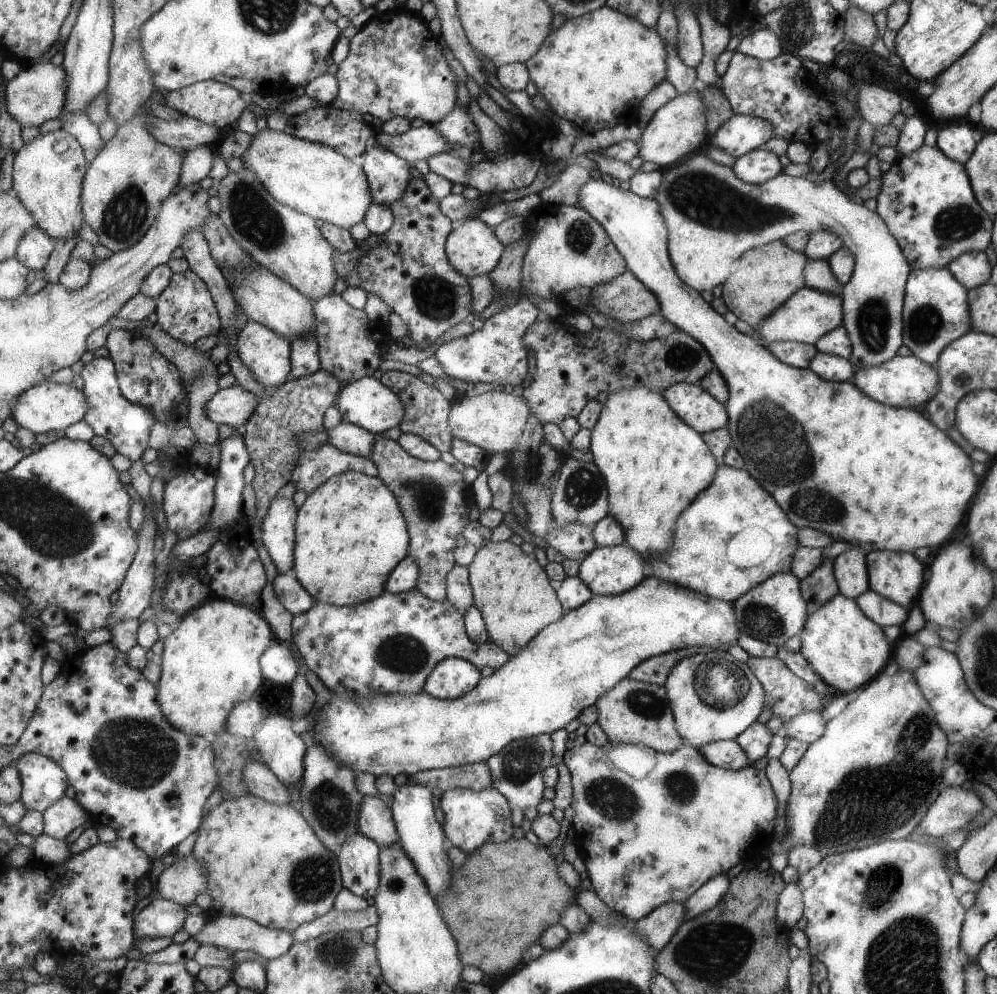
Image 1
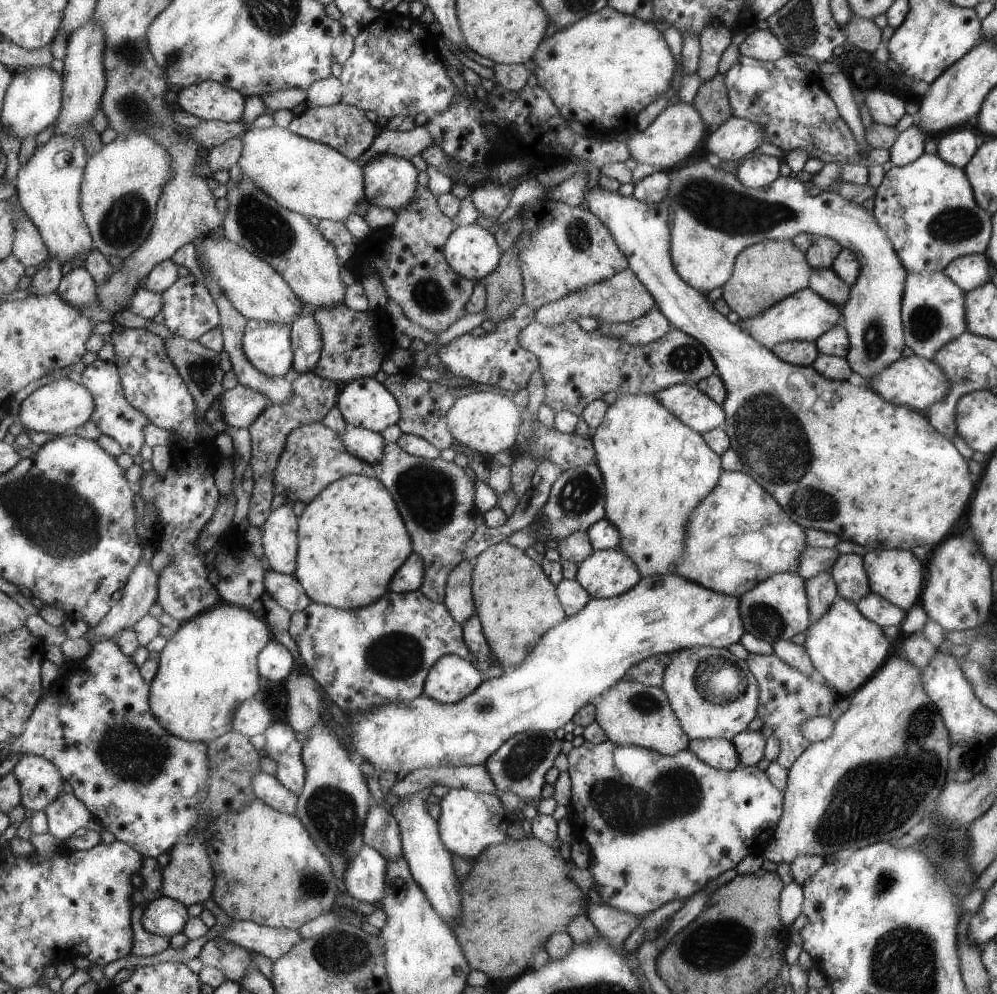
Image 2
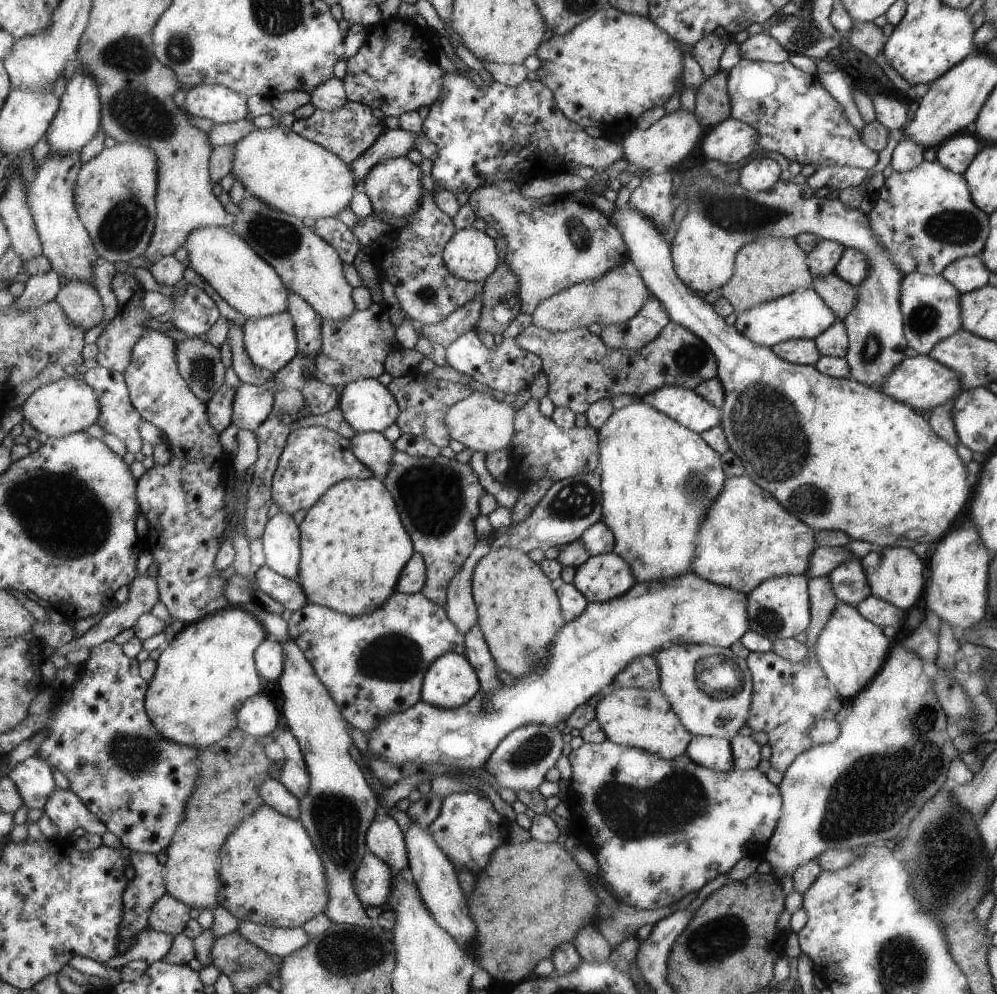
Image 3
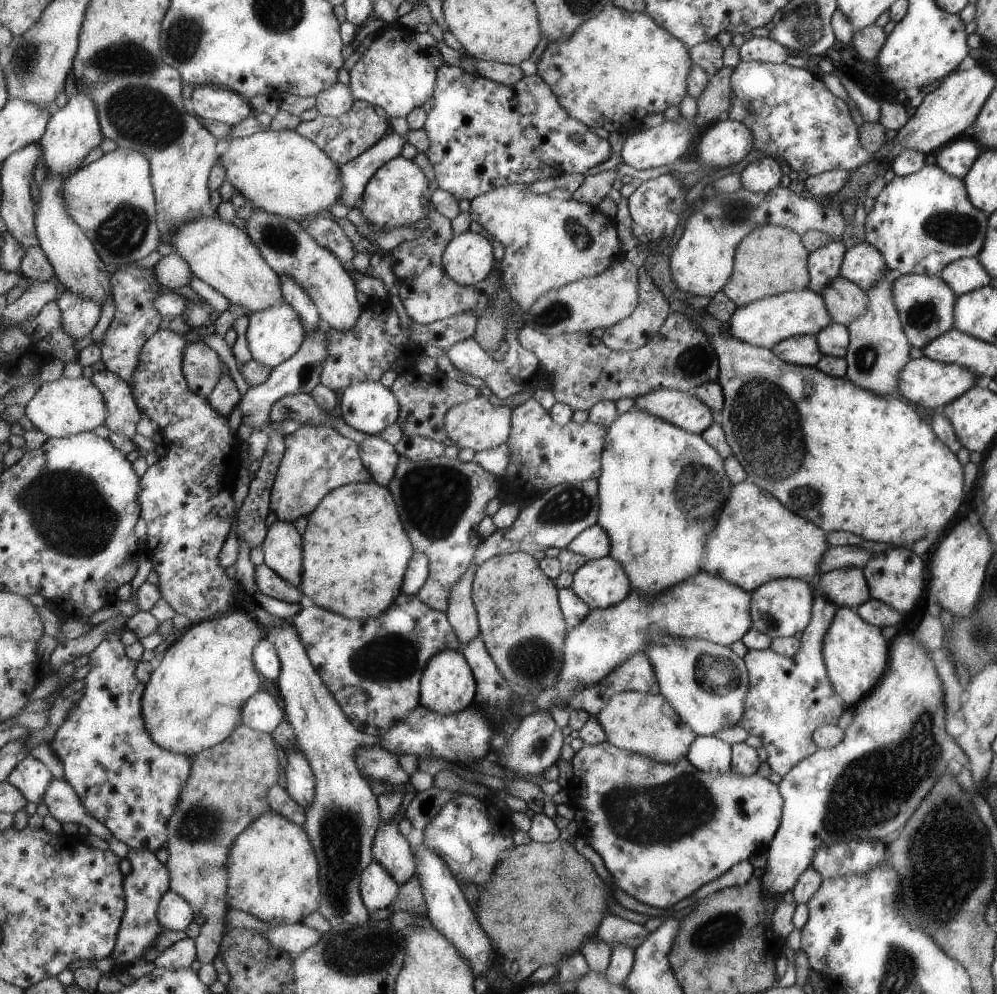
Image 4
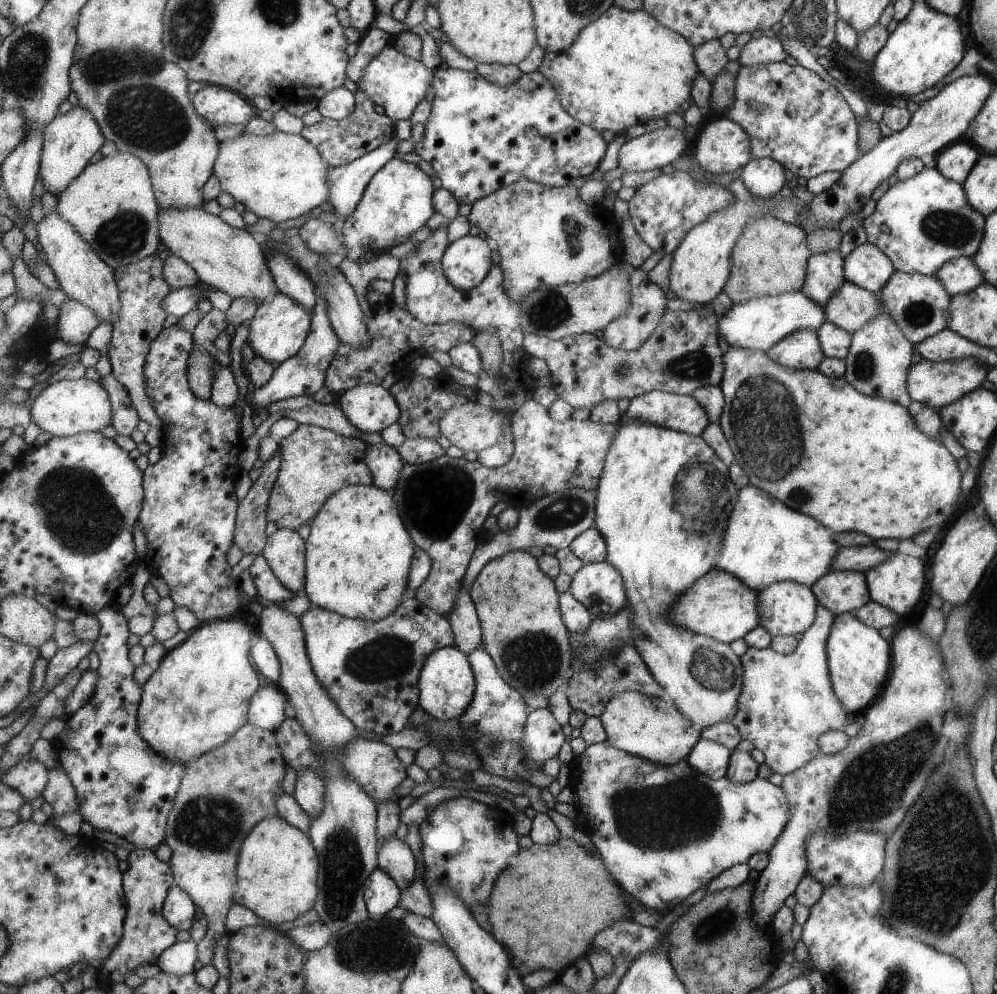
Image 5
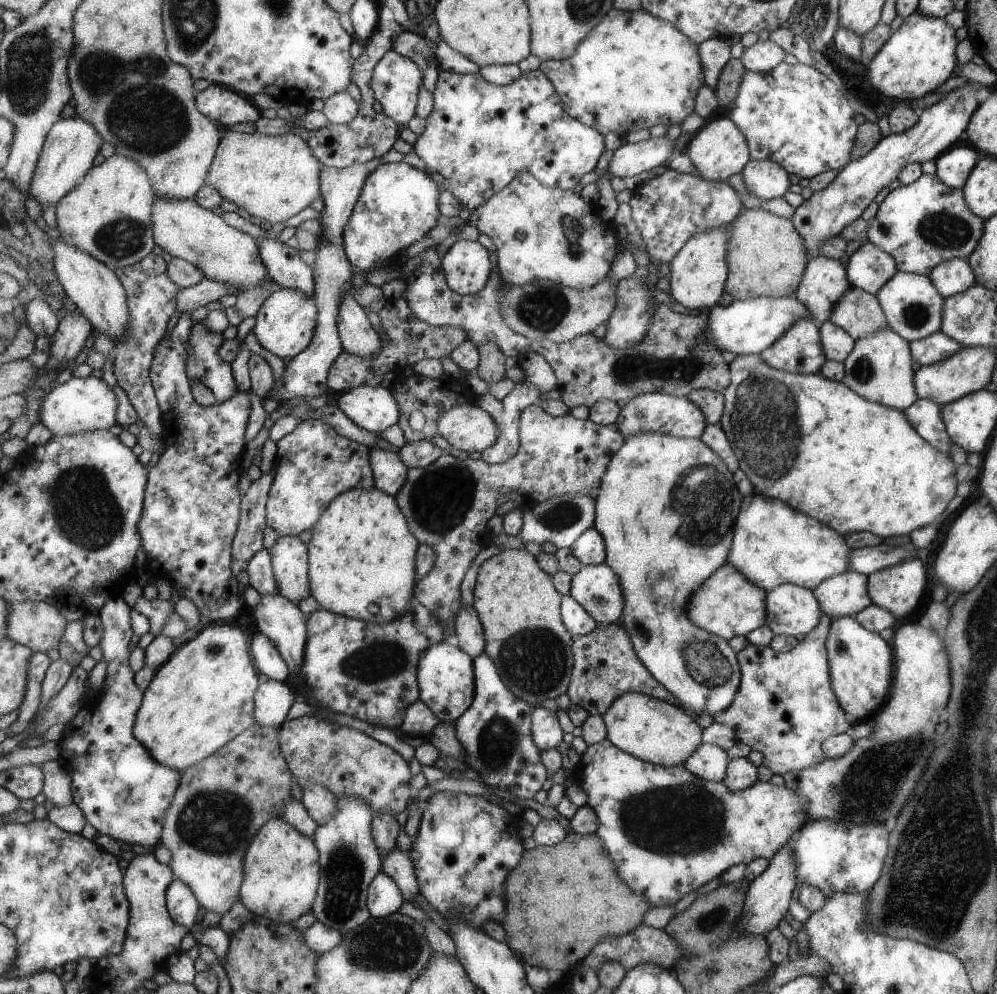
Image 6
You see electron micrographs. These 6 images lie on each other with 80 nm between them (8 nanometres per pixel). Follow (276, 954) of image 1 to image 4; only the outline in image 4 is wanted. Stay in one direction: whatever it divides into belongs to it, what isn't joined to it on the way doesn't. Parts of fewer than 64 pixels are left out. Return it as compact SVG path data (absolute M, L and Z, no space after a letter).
M303 922L284 927L273 927L261 933L269 939L269 942L272 942L272 945L283 952L289 951L293 955L300 955L313 945L317 945L318 940L321 940L325 934Z

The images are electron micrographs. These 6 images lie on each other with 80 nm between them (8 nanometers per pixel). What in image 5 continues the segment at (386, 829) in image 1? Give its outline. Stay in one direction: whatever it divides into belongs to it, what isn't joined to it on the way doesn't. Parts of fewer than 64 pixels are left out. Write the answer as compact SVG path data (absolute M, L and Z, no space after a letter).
M389 837L379 851L380 868L385 870L401 890L407 890L418 873L416 854L405 840Z

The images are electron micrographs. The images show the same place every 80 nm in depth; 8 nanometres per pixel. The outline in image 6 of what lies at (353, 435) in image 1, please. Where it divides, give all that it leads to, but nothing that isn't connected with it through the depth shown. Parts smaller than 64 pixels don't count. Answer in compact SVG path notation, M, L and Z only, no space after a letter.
M372 449L372 467L376 478L376 487L394 497L405 484L410 469L398 451Z

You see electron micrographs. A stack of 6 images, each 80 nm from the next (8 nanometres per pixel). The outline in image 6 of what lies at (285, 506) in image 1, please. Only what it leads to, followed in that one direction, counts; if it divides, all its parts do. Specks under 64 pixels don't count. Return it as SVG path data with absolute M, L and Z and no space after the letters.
M281 535L267 550L272 556L280 593L297 604L312 596L308 544L303 544L301 538Z

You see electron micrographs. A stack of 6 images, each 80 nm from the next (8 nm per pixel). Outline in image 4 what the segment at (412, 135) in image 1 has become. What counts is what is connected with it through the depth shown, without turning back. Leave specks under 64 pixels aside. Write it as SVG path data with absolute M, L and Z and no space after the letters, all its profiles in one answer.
M390 130L379 143L354 158L351 162L340 166L341 182L343 190L340 202L350 209L357 204L357 200L363 198L367 185L373 176L384 164L392 161L403 152L406 135L399 136Z

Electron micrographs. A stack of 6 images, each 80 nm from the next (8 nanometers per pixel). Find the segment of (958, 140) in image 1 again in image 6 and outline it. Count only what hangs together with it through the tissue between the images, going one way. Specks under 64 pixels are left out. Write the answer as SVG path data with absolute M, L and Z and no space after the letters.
M952 146L941 153L935 160L934 175L945 186L961 189L968 180L981 154L969 146Z

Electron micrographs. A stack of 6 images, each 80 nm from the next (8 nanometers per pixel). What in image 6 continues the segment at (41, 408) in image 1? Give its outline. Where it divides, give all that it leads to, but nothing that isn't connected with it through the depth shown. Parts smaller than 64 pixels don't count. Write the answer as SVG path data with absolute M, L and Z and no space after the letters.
M73 377L57 385L44 400L40 420L54 435L74 435L99 429L108 429L118 424L120 400L112 386L105 380L88 377Z

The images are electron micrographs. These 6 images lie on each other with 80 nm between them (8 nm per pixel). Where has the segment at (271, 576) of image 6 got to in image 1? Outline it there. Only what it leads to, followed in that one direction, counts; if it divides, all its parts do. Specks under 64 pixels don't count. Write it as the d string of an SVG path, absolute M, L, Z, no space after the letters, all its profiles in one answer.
M278 574L274 580L274 587L283 606L293 612L293 614L303 614L311 610L313 605L317 603L316 598L313 598L307 592L307 589L301 584L297 576Z

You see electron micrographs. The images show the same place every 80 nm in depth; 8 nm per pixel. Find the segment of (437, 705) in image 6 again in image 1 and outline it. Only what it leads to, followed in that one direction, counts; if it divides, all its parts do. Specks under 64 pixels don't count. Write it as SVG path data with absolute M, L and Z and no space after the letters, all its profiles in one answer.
M459 657L444 658L429 675L424 690L434 697L455 700L483 680L481 668Z

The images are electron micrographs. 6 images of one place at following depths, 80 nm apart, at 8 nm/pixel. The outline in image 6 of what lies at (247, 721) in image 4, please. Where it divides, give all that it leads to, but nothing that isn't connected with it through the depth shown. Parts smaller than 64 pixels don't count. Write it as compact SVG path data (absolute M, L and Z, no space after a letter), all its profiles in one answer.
M266 678L256 692L256 722L279 728L297 698L296 690L286 681Z

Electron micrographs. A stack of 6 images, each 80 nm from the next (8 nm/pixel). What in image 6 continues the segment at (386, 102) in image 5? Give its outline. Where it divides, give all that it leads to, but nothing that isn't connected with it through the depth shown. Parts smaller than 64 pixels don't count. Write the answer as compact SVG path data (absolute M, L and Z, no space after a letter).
M391 49L374 68L371 88L375 93L376 100L381 104L383 112L402 127L417 115L418 100L420 99L421 85L424 74L421 68L411 59L401 56L397 51Z

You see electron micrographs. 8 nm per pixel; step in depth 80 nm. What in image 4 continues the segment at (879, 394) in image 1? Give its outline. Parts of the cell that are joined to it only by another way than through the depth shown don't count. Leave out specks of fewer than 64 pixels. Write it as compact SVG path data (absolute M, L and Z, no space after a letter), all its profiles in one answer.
M923 355L904 366L898 381L898 393L909 405L933 411L960 397L971 389L973 384L975 384L975 376L967 367L959 366L957 363L934 361Z

